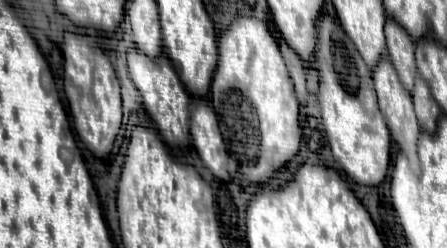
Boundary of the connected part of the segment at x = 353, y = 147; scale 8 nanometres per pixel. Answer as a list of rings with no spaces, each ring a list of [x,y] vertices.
[[[324,16],[316,24],[316,70],[320,74],[318,108],[336,162],[350,180],[378,186],[386,178],[390,164],[390,130],[378,108],[372,70],[332,16]]]

